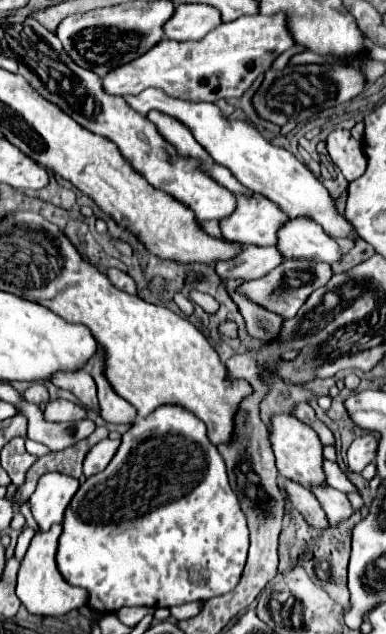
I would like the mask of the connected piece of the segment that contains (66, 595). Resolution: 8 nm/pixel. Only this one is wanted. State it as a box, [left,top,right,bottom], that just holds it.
[17,525,87,617]

